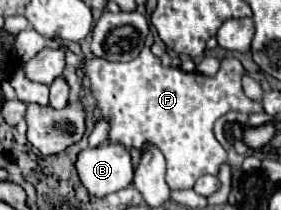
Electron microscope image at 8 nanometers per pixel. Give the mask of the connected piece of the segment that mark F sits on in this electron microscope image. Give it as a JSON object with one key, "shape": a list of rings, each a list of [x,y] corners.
{"shape":[[[26,29],[16,37],[16,53],[22,61],[28,61],[24,65],[28,79],[38,81],[38,83],[46,83],[50,85],[52,79],[60,77],[66,63],[74,65],[74,67],[82,67],[84,75],[88,75],[88,85],[92,91],[92,97],[98,101],[100,111],[104,115],[104,119],[110,121],[110,141],[118,141],[124,147],[136,147],[140,149],[144,143],[154,143],[166,157],[166,183],[170,185],[170,189],[186,189],[186,187],[194,187],[196,179],[210,173],[210,175],[218,175],[218,167],[226,161],[226,151],[224,147],[220,147],[220,143],[214,137],[214,121],[222,115],[226,115],[230,109],[232,111],[242,111],[242,113],[260,113],[262,105],[248,99],[242,91],[242,75],[244,75],[244,67],[240,65],[238,59],[224,59],[220,65],[220,71],[214,77],[206,77],[202,73],[186,73],[182,69],[176,67],[162,67],[160,59],[148,49],[144,47],[142,53],[128,61],[128,63],[112,63],[106,59],[90,59],[90,61],[80,61],[74,53],[70,53],[66,47],[62,49],[50,49],[50,47],[64,47],[58,41],[48,41],[44,39],[40,33],[36,33],[34,29]]]}

